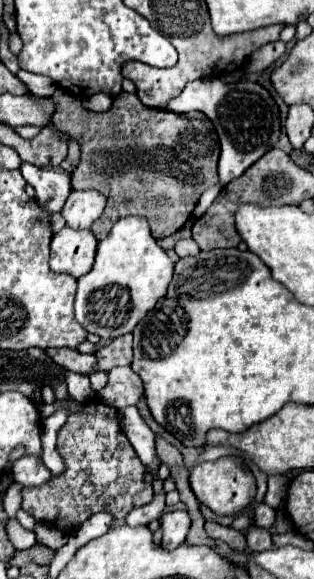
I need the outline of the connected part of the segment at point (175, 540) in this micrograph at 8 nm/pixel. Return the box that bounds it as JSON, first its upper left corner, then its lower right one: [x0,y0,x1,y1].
[162,510,190,550]

